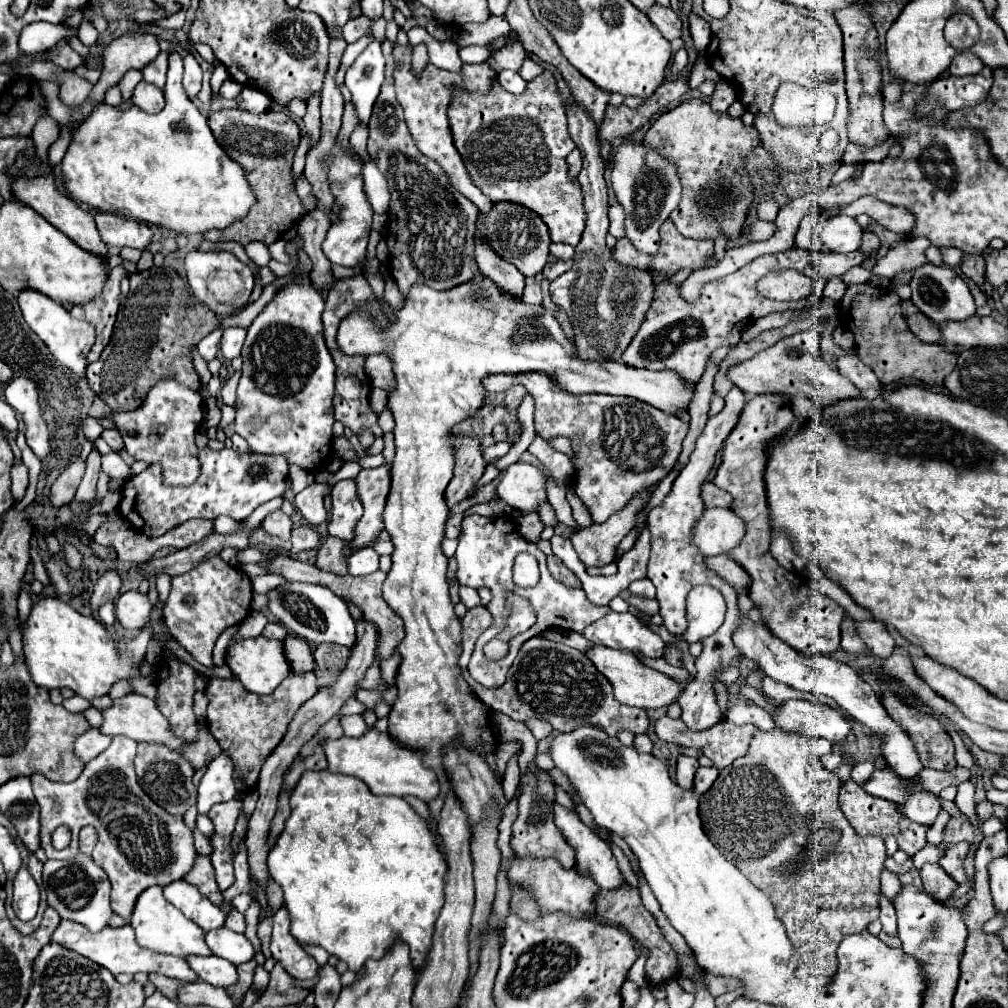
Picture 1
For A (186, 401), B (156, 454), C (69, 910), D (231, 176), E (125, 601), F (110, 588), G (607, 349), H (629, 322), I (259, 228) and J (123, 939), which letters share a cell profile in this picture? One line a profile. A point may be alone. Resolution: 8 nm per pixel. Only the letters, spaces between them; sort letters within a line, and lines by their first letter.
A B
C
D
E
F
G H
I
J

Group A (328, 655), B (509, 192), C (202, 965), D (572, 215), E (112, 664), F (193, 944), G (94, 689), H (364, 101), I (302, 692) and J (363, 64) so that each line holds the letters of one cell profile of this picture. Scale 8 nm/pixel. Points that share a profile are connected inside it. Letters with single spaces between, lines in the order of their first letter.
A
B D
C
E G
F
H J
I

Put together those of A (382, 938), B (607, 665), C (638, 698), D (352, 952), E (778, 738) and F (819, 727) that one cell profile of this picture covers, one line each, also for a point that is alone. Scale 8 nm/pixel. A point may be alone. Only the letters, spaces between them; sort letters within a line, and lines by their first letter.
A D
B C
E
F

